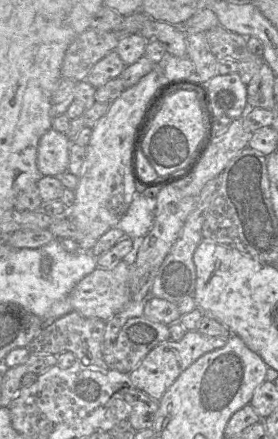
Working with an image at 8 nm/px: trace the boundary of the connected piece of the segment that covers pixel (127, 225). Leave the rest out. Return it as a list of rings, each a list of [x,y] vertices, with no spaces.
[[[136,191],[127,212],[116,227],[132,240],[145,237],[153,225],[155,207],[156,198],[146,198]]]

